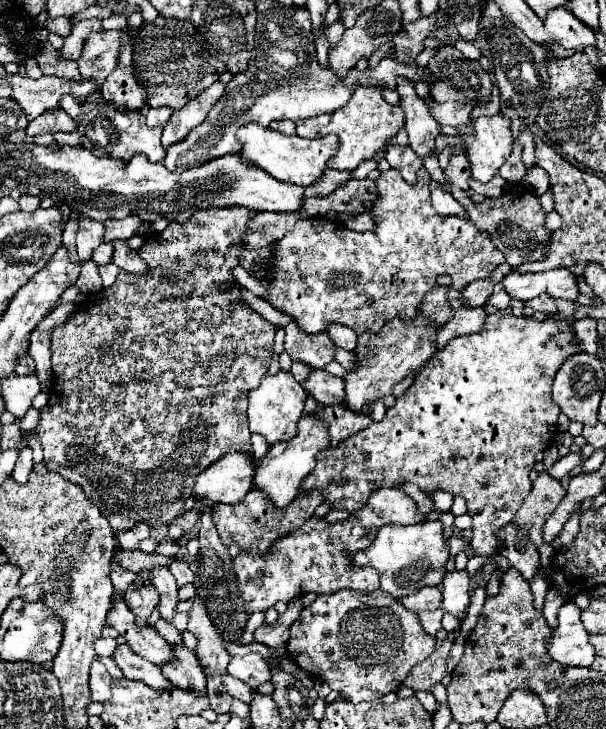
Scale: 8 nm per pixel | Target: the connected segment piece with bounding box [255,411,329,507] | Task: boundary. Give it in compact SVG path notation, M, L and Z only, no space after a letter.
M317 411L311 415L303 415L299 421L297 437L293 437L289 441L281 441L277 445L271 445L267 455L261 459L261 465L257 467L257 473L255 473L255 487L259 491L267 493L269 499L277 507L287 507L301 493L301 489L303 489L301 483L315 467L317 453L327 447L329 447L327 429L323 429L323 421L319 421Z

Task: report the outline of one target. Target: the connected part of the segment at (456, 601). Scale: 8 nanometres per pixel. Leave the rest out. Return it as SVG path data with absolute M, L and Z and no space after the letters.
M447 571L445 579L441 583L443 607L445 607L445 611L453 613L455 617L469 603L469 581L471 581L471 577L467 575L467 571Z

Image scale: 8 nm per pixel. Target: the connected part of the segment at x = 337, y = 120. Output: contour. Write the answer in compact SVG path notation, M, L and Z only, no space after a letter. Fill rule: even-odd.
M357 87L351 101L345 107L333 111L331 115L333 115L331 123L325 125L319 133L321 135L327 135L327 133L339 135L341 147L337 155L331 157L327 163L331 169L339 169L339 171L353 171L359 167L361 161L373 159L381 149L385 149L387 141L395 137L405 125L405 113L401 105L389 105L383 99L381 87Z

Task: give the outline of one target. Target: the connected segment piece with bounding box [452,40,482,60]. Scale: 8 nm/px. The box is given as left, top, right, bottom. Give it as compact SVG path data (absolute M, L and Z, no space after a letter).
M458 40L452 43L452 45L459 49L468 59L479 60L482 55L481 52L469 42Z

